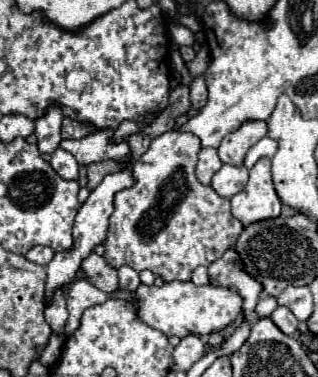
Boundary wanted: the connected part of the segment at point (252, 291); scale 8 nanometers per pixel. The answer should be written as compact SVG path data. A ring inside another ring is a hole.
M233 248L229 252L225 252L225 256L221 256L221 260L217 260L209 266L209 280L215 286L237 288L239 294L243 296L245 320L249 320L249 322L255 320L255 304L257 304L263 288L243 270L243 264Z

